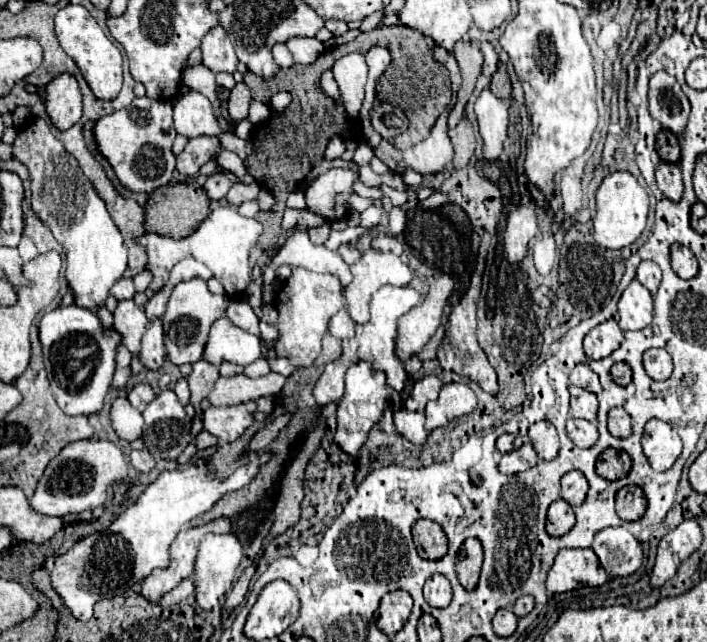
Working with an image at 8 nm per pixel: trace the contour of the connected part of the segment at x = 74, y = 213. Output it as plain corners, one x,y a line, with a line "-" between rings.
35,117
19,131
13,143
13,157
23,161
33,177
33,211
43,219
43,223
47,223
53,237
65,249
65,277
75,293
75,305
97,309
105,303
109,289
127,269
125,239
113,223
105,201
97,195
77,159
65,151
63,143
51,133
49,125
41,117

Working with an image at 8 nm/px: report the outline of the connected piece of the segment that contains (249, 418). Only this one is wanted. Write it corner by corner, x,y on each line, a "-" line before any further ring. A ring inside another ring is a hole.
247,401
231,407
209,407
203,411
205,429
219,439
219,443
231,443
243,435
243,431
255,423
257,401

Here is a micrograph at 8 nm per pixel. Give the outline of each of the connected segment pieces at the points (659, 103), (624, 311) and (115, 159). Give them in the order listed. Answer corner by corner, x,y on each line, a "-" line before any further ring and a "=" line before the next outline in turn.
659,71
649,81
649,113
663,129
681,137
685,133
691,105
673,75
=
633,279
619,299
619,327
623,331
645,329
653,321
653,295
=
135,97
129,107
95,123
95,139
101,155
109,159
119,181
135,193
151,193
171,183
175,171
175,155
171,151
175,135
171,103
151,97

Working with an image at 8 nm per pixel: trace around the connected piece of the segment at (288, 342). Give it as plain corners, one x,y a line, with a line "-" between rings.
295,267
293,275
285,281
285,287
277,295
275,307
279,311
277,325
281,329
281,337
275,347
277,357
287,357
295,367
311,367
321,353
321,339
327,333
327,321
337,313
337,309
343,307
341,283
335,275
313,273
313,271

